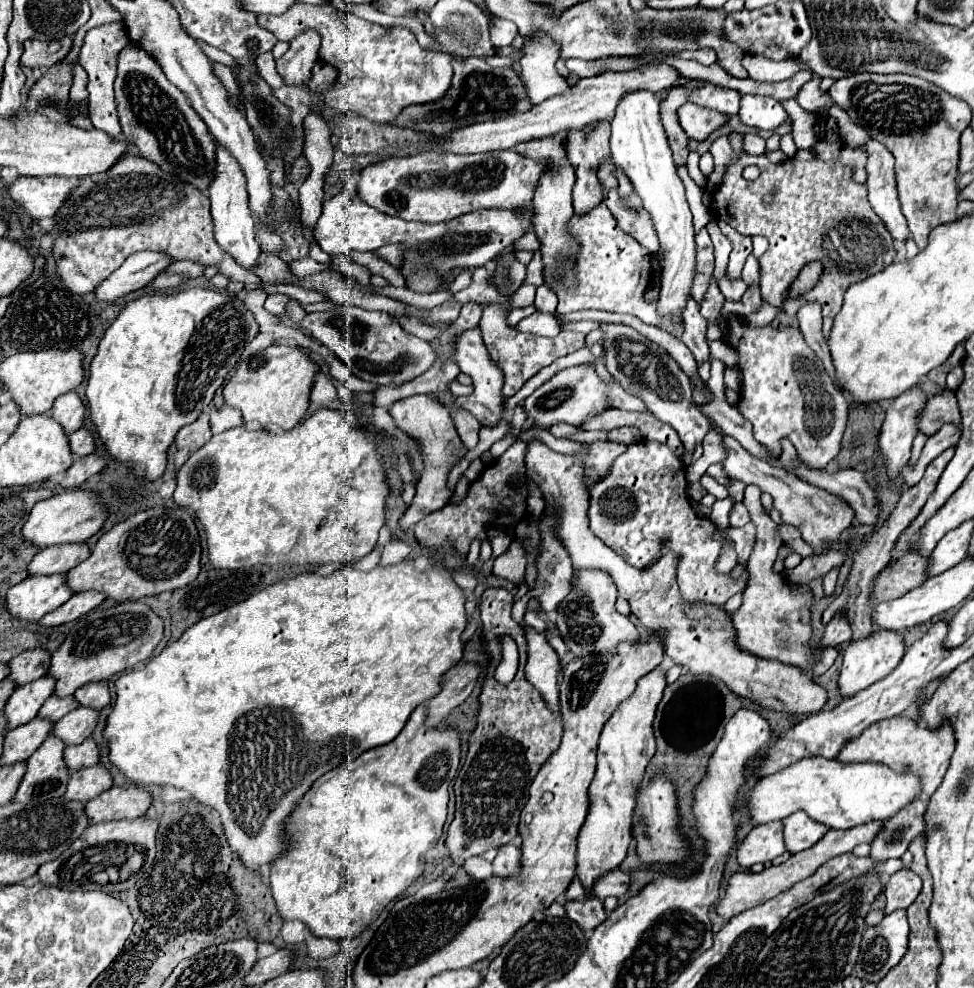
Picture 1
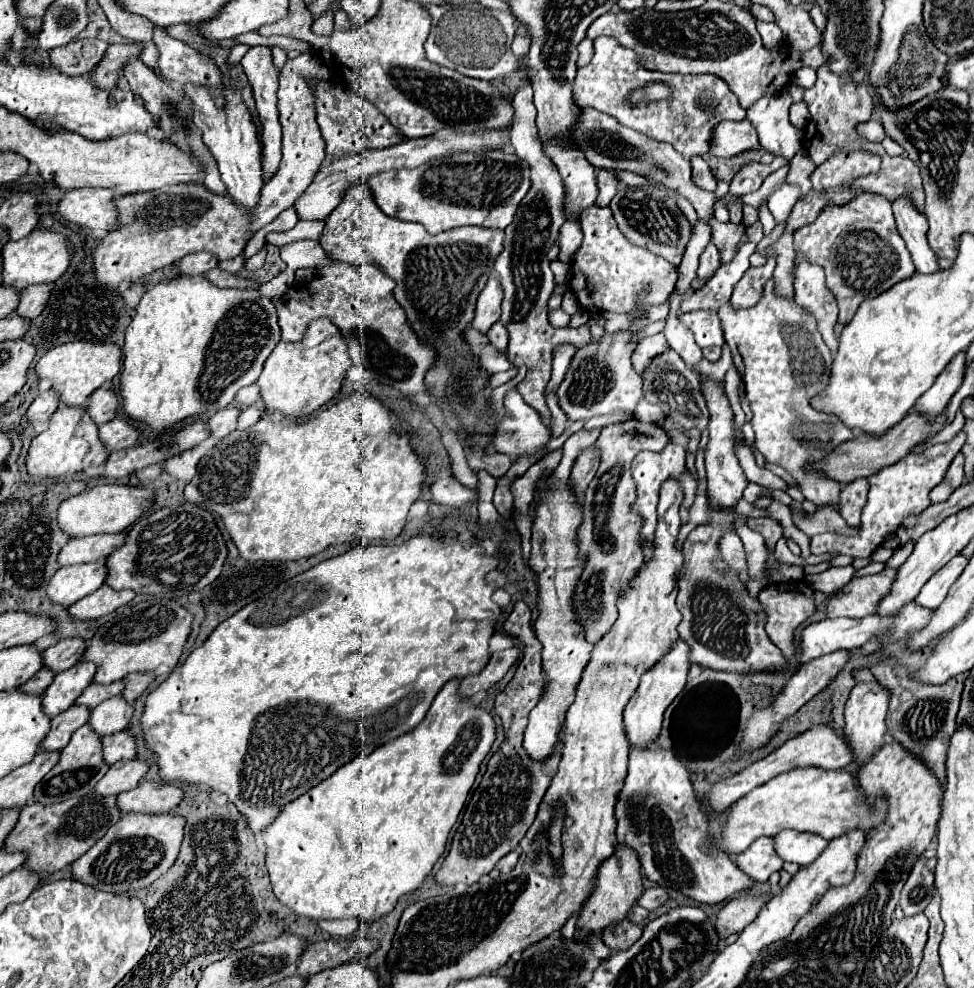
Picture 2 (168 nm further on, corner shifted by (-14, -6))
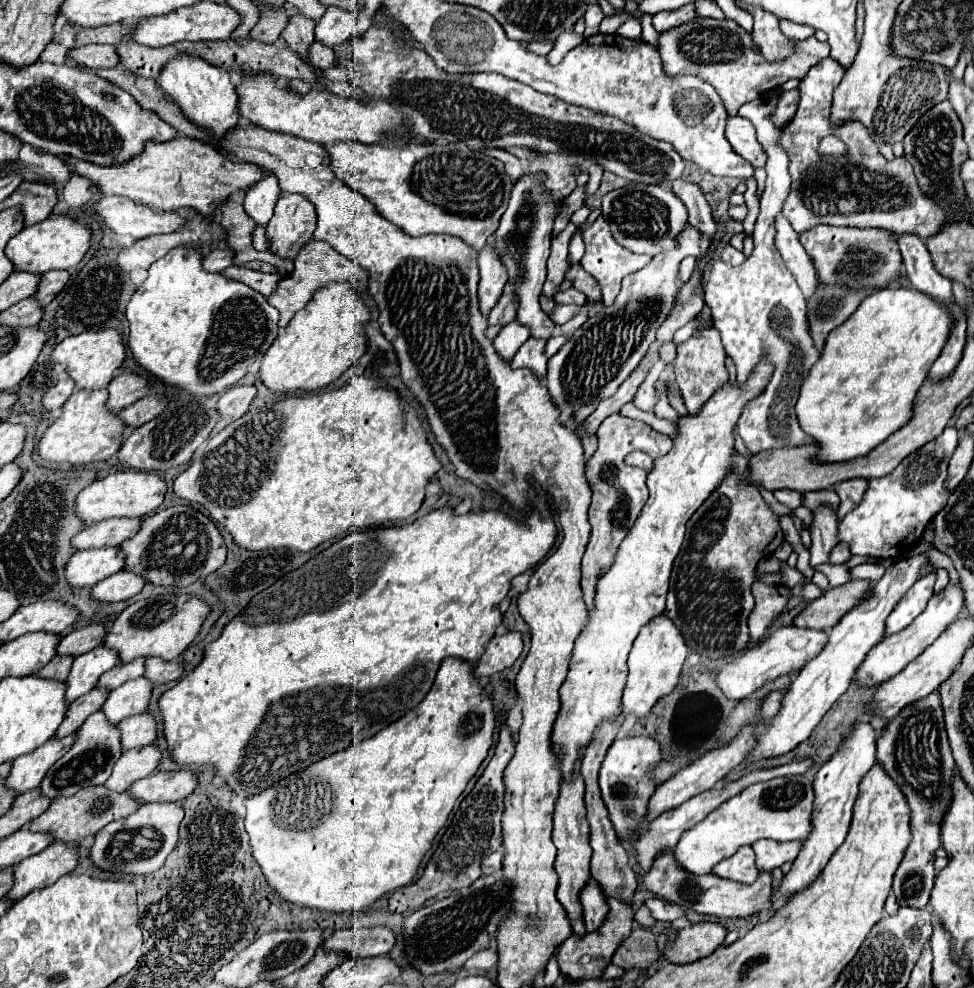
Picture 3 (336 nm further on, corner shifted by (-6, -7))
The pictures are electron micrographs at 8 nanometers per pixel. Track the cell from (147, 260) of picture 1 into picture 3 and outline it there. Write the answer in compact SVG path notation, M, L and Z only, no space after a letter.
M214 248L210 254L206 254L204 258L202 258L202 268L206 270L206 272L222 272L224 268L228 268L228 266L232 266L232 250L228 250L228 248Z

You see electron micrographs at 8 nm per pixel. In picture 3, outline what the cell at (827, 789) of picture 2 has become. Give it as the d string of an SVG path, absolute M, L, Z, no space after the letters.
M784 776L748 786L736 798L722 802L700 824L682 834L674 848L676 860L692 874L706 874L720 860L732 856L740 846L752 844L760 838L778 842L806 840L812 832L812 804L814 788L806 776Z

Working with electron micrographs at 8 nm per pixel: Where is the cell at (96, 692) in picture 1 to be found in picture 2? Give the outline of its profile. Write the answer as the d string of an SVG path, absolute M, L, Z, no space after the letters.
M130 673L128 677L124 677L124 683L126 683L126 689L124 689L124 697L128 701L134 701L138 699L146 689L148 685L156 679L154 673Z

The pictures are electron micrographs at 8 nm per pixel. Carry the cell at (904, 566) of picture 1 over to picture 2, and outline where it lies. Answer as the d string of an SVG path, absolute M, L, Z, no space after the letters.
M890 567L880 571L878 575L854 577L848 585L844 585L838 593L834 593L828 599L826 619L836 619L836 617L860 619L872 615L880 599L890 591L894 579L896 579L896 569Z

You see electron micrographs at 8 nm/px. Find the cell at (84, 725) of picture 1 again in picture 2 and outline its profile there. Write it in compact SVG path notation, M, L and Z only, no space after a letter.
M116 695L92 709L88 725L100 737L104 737L104 735L112 735L126 729L132 715L134 715L134 703L128 703L124 695Z

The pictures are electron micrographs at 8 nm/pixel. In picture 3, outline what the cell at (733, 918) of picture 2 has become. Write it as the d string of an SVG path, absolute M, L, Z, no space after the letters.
M698 922L680 930L680 936L668 948L668 960L686 964L712 954L728 934L728 928L720 922Z

